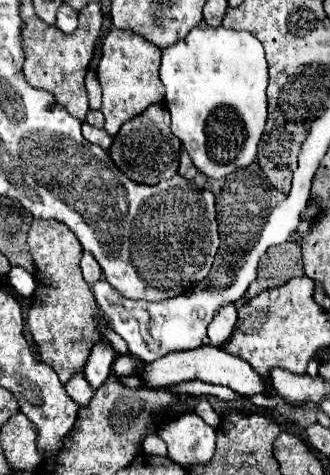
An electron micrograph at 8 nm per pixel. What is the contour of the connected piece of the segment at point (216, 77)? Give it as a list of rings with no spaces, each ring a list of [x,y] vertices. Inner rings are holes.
[[[194,27],[184,39],[162,49],[160,79],[166,87],[166,107],[172,115],[172,133],[182,141],[196,169],[208,179],[222,179],[256,159],[256,145],[266,125],[268,65],[264,47],[252,33],[226,27]]]

